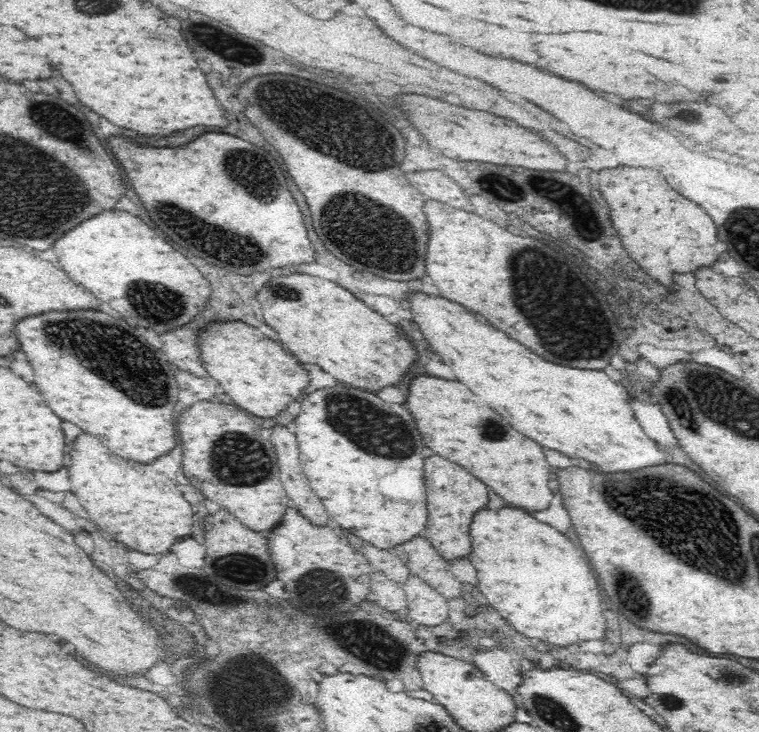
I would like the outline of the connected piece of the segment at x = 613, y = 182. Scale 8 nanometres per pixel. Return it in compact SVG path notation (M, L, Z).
M646 168L602 170L600 186L593 185L598 198L602 198L603 202L606 200L604 203L608 204L608 208L610 208L612 228L620 236L620 242L622 242L626 254L656 282L664 284L666 288L674 288L676 274L692 274L700 268L711 269L714 262L717 261L718 252L714 248L718 244L716 226L712 224L712 220L708 220L708 214L704 210L700 210L696 204L692 204L690 200L684 200L678 192L674 192L658 172L646 170Z

